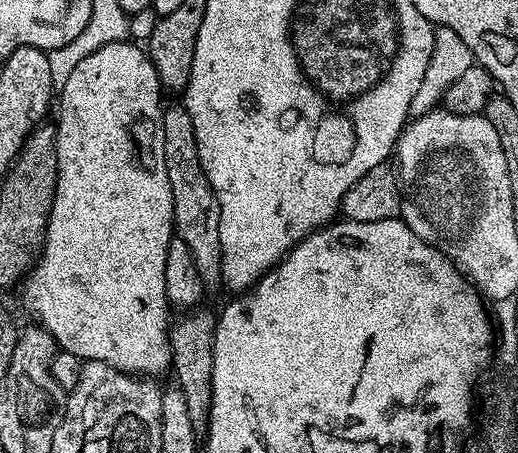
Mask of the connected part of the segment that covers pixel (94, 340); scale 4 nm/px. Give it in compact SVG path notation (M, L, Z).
M126 40L124 42L112 42L103 48L99 48L95 52L91 52L91 56L83 56L83 60L79 60L79 64L75 64L75 68L71 68L65 75L65 83L59 92L59 106L61 102L61 119L56 119L55 125L57 128L57 187L55 188L55 200L51 204L51 212L47 220L47 228L45 229L45 247L41 250L41 257L38 258L36 266L25 275L23 281L20 283L19 291L21 290L21 306L30 314L30 319L36 320L40 325L45 327L47 333L57 341L60 349L71 352L75 356L79 356L85 362L102 362L116 370L122 370L125 374L136 374L138 376L157 376L153 374L161 374L170 369L171 366L171 352L169 351L169 328L171 325L171 307L167 296L165 295L165 285L163 284L163 268L167 268L167 248L169 241L174 238L175 231L173 228L173 197L171 196L171 180L167 180L167 164L163 160L163 120L161 115L163 113L163 91L161 88L161 81L155 72L155 68L151 64L148 53L144 49L141 50L132 41Z

